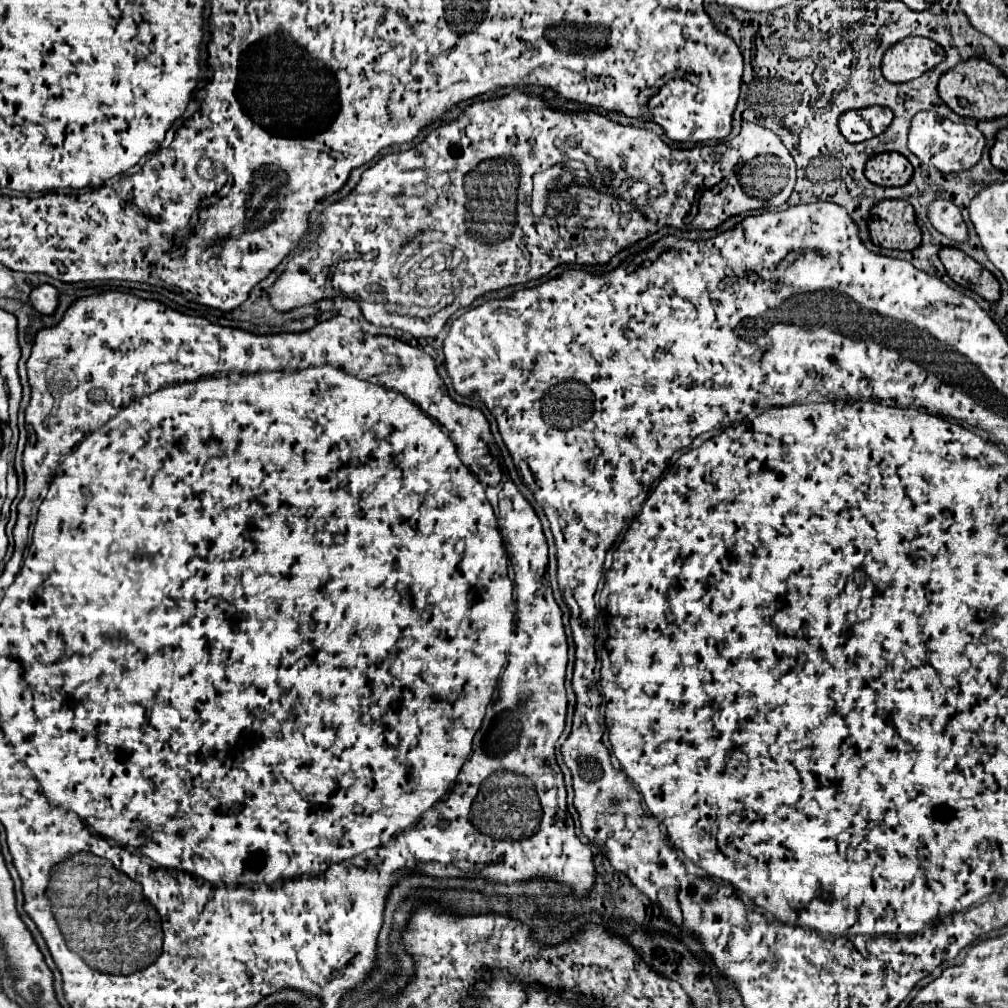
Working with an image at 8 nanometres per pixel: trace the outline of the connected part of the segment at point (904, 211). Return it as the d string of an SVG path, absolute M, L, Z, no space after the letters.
M902 199L878 203L870 211L868 227L872 241L886 249L914 251L922 243L922 233L916 225L914 209Z

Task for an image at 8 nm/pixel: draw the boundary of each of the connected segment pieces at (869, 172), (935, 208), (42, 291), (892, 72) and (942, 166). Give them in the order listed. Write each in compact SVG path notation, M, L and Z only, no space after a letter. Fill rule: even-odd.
M880 153L866 163L866 177L874 185L902 187L914 175L914 167L900 153Z
M938 199L928 209L928 219L934 225L936 231L940 231L944 237L956 243L968 241L968 227L962 219L960 209L944 199Z
M46 283L38 285L30 293L30 303L36 311L50 315L50 313L54 313L54 309L58 305L58 291L52 285L46 285Z
M906 37L892 45L882 59L882 73L892 83L912 81L946 59L944 49L926 37Z
M920 111L914 115L910 125L908 149L928 167L934 167L942 173L958 173L972 169L980 161L984 149L984 135L974 125L958 125L950 119L938 117L934 111Z

